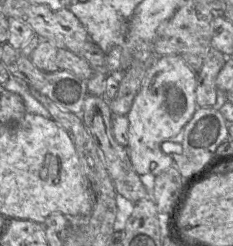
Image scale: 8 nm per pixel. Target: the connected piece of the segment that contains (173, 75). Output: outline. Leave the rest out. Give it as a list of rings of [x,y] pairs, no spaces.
[[[158,56],[149,67],[140,91],[127,114],[129,121],[128,152],[139,176],[158,176],[174,166],[174,158],[161,149],[164,142],[179,138],[198,109],[196,103],[197,73],[179,56]]]

